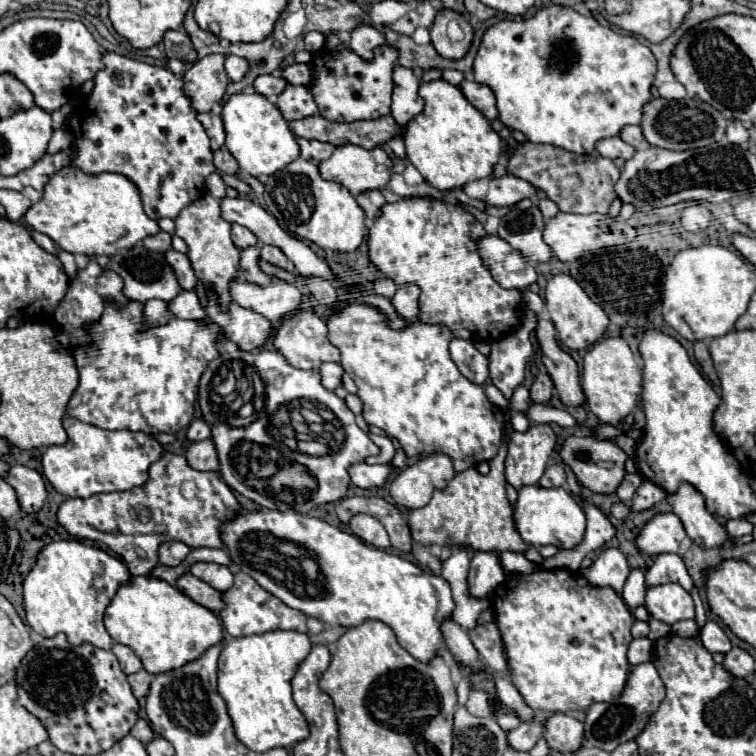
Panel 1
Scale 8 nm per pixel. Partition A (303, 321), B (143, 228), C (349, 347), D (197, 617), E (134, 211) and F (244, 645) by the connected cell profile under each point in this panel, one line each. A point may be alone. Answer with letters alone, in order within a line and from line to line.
A
B E
C
D
F

